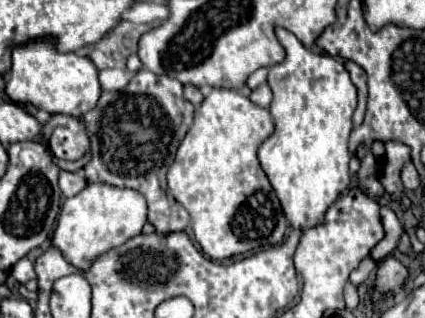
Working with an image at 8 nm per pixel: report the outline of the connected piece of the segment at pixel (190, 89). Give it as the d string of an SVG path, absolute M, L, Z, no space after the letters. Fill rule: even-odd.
M192 84L184 86L184 98L186 98L186 100L190 100L196 108L198 108L198 106L202 104L202 100L204 100L204 96L202 96L200 88L196 88L196 86L192 86Z

